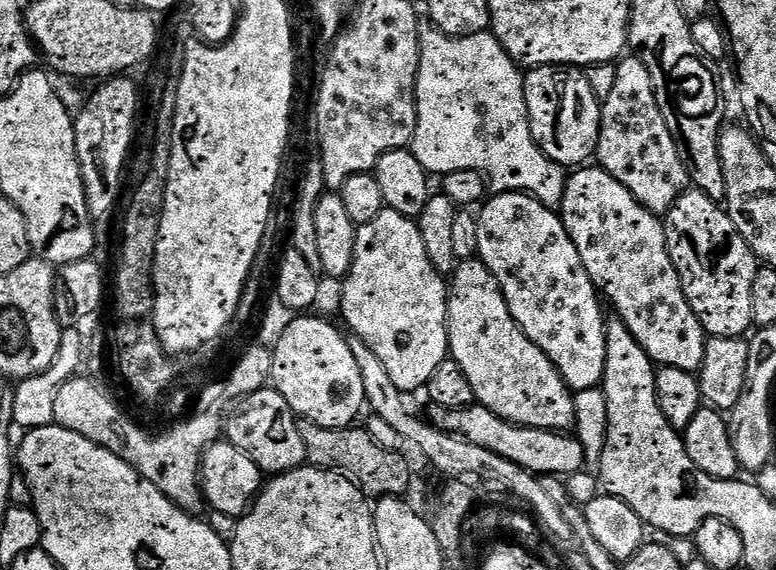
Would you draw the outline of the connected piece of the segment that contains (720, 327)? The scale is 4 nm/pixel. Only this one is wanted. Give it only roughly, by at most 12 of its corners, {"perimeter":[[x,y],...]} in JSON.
{"perimeter":[[740,252],[688,256],[683,299],[712,338],[754,328],[758,261]]}

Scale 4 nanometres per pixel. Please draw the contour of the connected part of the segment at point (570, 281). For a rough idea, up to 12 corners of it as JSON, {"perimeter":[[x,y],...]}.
{"perimeter":[[578,254],[514,280],[510,314],[569,389],[601,383],[601,297]]}

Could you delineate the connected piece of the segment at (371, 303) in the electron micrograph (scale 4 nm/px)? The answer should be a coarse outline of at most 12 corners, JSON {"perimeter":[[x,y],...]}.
{"perimeter":[[381,215],[344,320],[411,394],[450,356],[450,288]]}

